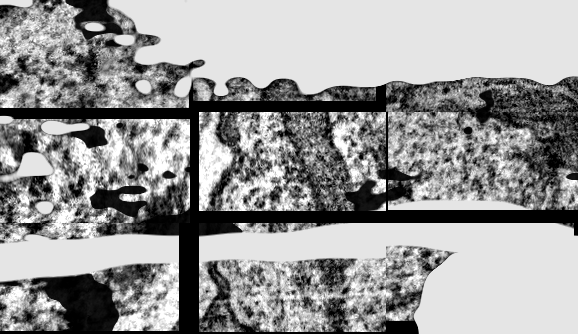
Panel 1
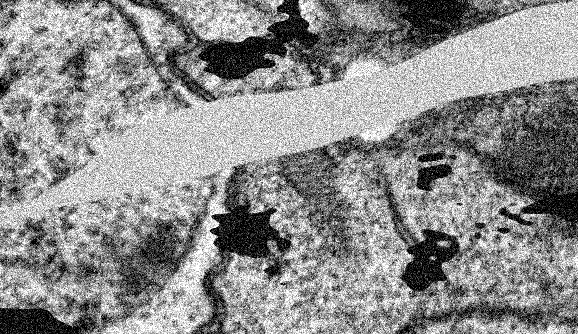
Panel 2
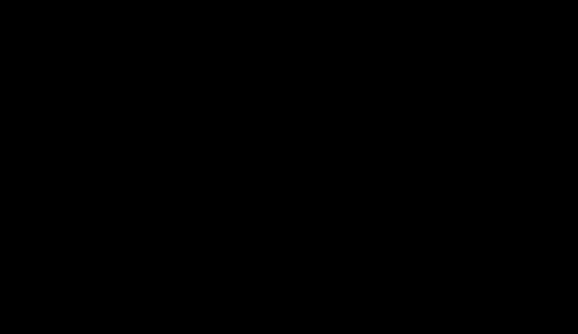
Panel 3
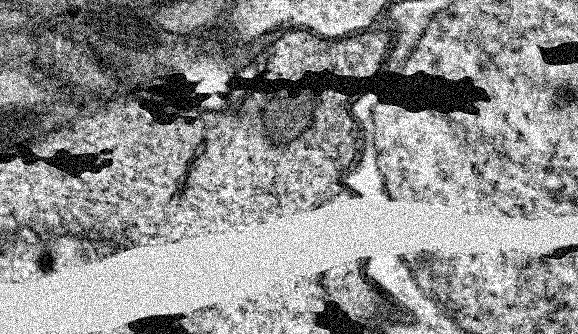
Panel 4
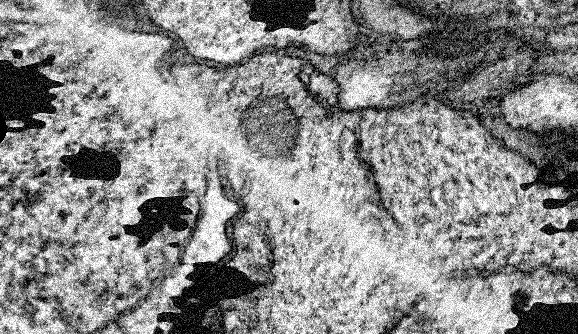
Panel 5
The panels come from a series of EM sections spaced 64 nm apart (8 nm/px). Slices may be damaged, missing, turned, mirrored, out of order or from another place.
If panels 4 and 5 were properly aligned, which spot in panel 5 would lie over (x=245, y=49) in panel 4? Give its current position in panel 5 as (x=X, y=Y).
(x=325, y=59)

